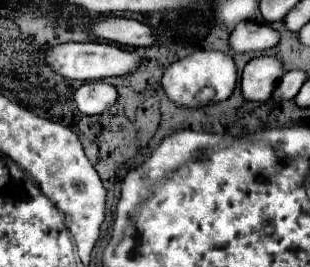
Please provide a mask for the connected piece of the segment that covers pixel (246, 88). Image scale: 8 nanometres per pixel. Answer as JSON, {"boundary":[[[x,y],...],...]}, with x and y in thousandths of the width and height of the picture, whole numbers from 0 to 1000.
{"boundary":[[[887,210],[810,217],[777,285],[777,337],[797,375],[868,375],[919,277],[913,240]]]}

